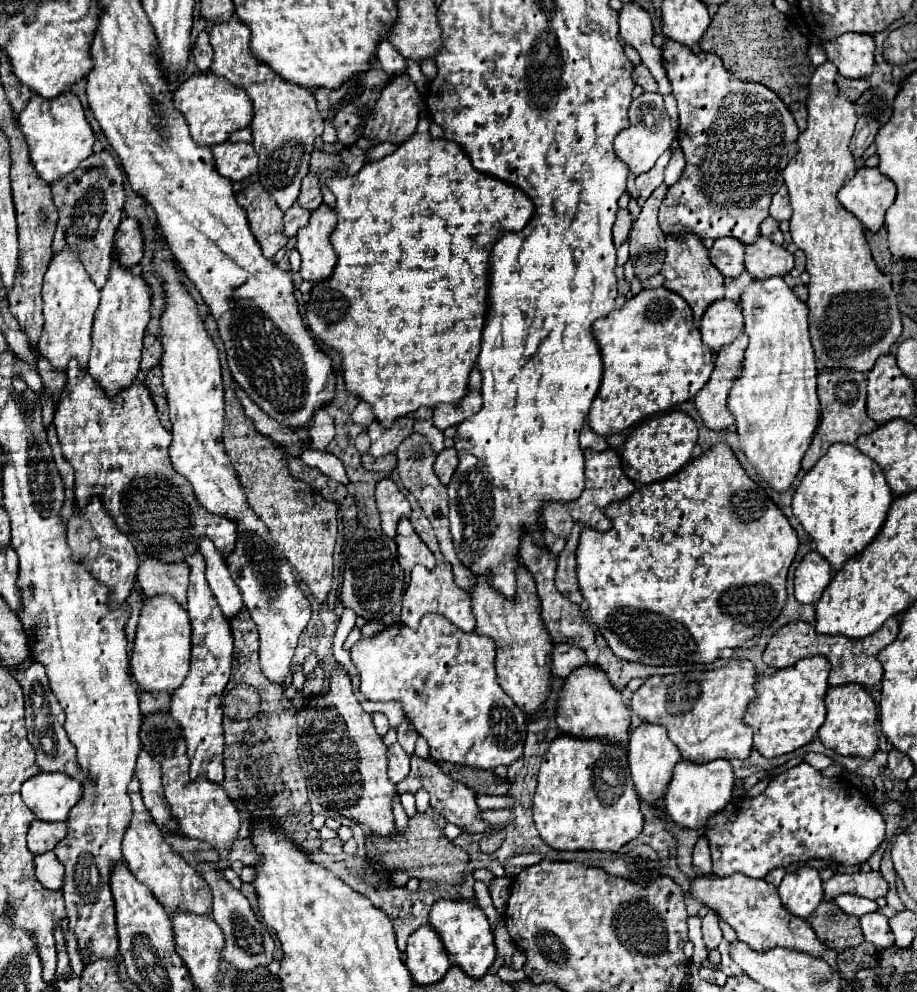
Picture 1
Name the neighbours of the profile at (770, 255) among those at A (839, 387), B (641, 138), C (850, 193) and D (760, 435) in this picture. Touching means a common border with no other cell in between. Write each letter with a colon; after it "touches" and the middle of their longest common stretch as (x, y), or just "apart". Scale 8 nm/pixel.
A: apart
B: apart
C: apart
D: touches (769, 278)

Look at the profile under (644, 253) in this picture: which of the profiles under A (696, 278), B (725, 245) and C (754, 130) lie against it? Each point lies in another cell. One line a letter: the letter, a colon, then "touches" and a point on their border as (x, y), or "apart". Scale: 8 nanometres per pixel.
A: touches (665, 253)
B: apart
C: touches (658, 211)

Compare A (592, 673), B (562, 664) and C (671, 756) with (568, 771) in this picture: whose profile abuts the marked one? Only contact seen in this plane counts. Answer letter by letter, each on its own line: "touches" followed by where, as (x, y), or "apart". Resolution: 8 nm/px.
A: touches (593, 737)
B: apart
C: touches (630, 775)

